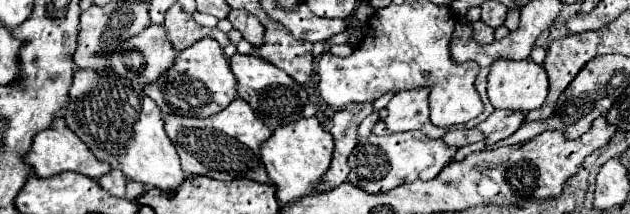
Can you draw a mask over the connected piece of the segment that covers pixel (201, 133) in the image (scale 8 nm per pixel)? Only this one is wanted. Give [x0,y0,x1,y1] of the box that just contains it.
[165,97,271,183]

